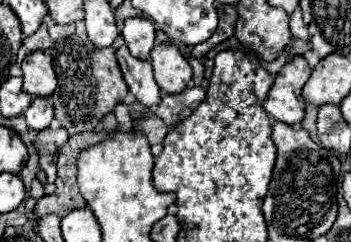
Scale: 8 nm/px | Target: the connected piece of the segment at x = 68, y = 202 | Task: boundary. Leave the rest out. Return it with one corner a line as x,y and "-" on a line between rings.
84,131
70,135
68,141
58,151
58,177
56,177
56,193
46,195
36,201
34,215
44,217
56,213
66,217
76,207
86,207
86,201
76,185
76,153
90,145
100,143
108,137
108,131

